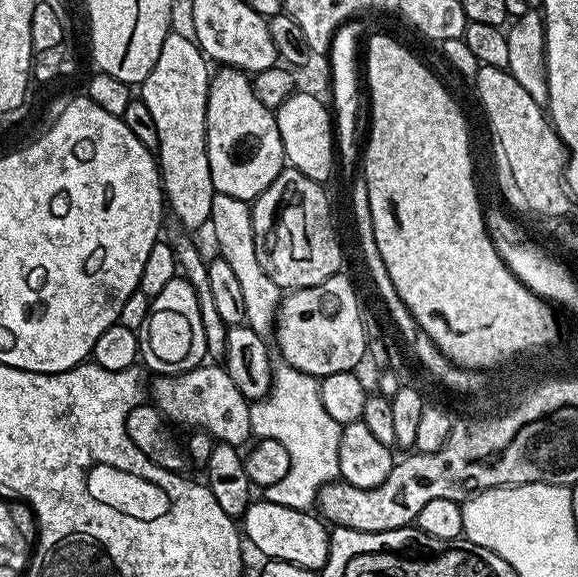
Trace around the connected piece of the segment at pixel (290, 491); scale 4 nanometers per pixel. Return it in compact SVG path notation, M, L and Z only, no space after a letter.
M282 363L273 370L270 388L261 401L250 406L250 431L258 439L276 439L284 443L290 456L290 470L280 483L264 491L265 500L284 507L309 510L320 490L339 480L340 435L342 426L324 411L319 378Z

